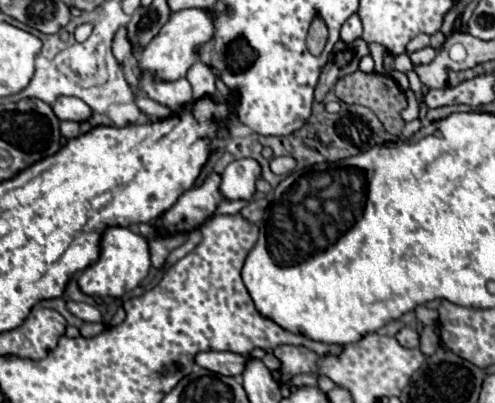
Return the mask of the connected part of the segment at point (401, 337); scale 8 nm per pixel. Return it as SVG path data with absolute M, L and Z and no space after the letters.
M404 326L404 328L398 330L396 340L404 348L418 348L418 332L412 330L412 328L408 328L408 326Z

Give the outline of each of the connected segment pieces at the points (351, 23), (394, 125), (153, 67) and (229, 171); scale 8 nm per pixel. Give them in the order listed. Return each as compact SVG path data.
M352 14L344 26L342 26L342 34L340 38L346 42L346 44L352 44L356 38L362 36L362 24L360 24L360 16L358 14Z
M358 70L354 74L342 76L336 82L334 92L346 104L368 106L390 134L402 134L406 122L402 120L400 112L406 108L406 94L390 76L382 76L376 72L366 74Z
M186 8L174 12L164 28L152 38L152 42L144 48L138 60L140 70L154 72L160 80L178 80L186 74L186 70L198 60L200 44L206 44L214 36L214 16L216 12L210 8Z
M244 158L234 160L226 166L220 182L220 192L226 200L250 200L256 192L256 178L260 176L260 166L256 160Z

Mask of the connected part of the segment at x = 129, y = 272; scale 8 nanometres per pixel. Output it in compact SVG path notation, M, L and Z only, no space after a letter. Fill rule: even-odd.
M114 226L102 234L100 248L102 248L100 258L92 266L88 266L78 278L78 284L84 294L120 298L120 296L132 292L148 276L150 266L152 266L150 264L150 246L142 234L132 232L130 228Z

